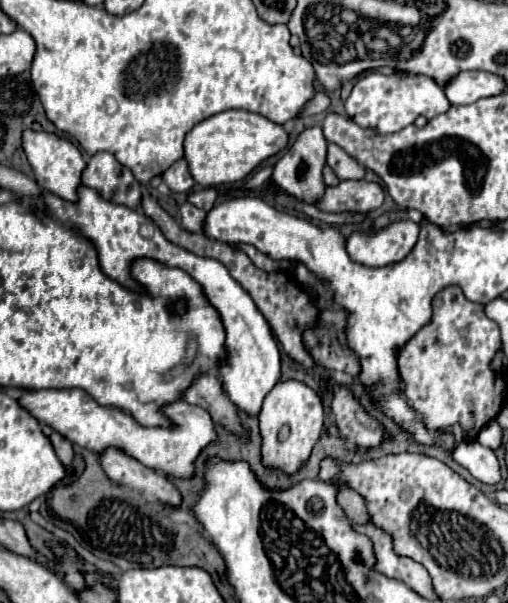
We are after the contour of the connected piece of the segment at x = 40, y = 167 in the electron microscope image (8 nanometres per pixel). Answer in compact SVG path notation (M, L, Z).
M26 131L24 135L24 151L28 155L28 161L34 169L34 179L40 185L40 189L46 189L48 193L76 203L78 201L78 187L82 185L82 173L86 169L86 161L84 155L80 153L80 149L66 141L60 139L56 135L46 135L46 133L34 133L34 131Z

